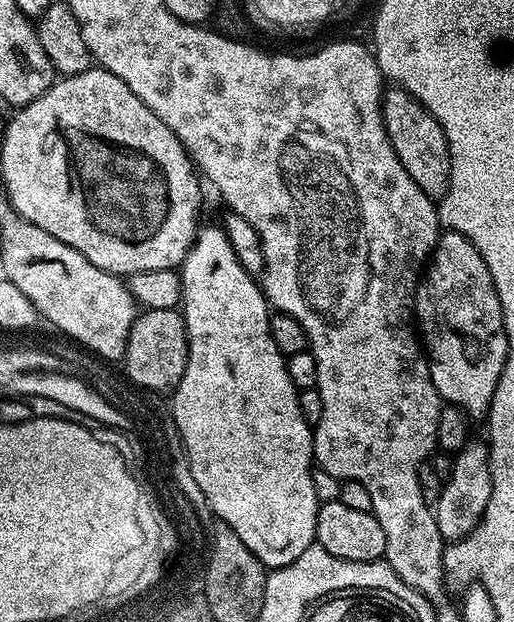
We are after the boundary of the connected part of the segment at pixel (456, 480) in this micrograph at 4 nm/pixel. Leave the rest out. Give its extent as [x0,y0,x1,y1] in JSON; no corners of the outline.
[434,441,492,540]

